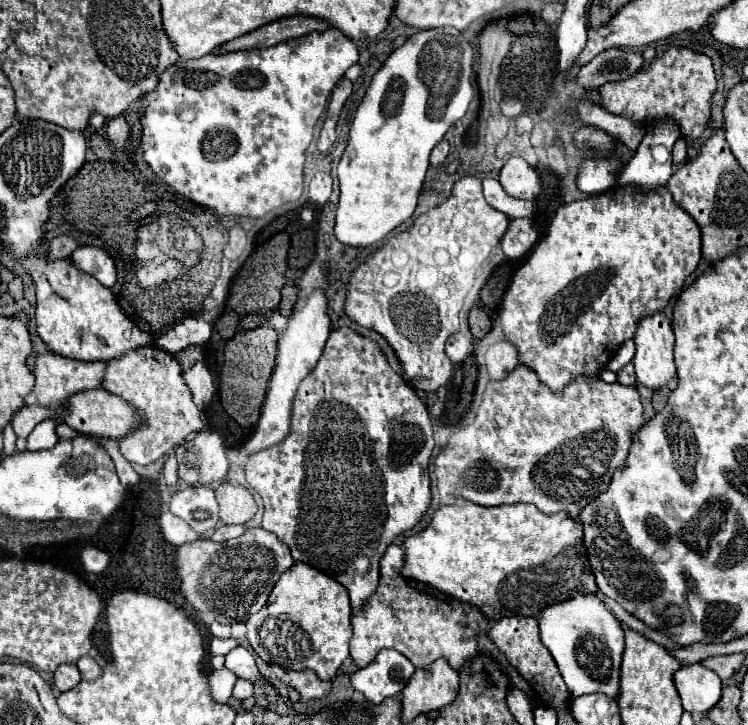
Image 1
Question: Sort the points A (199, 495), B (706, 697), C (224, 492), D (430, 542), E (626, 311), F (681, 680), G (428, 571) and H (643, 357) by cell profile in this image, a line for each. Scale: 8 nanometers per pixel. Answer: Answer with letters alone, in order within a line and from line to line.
A
B F
C
D G
E
H

